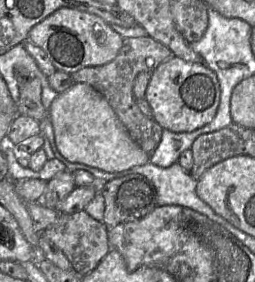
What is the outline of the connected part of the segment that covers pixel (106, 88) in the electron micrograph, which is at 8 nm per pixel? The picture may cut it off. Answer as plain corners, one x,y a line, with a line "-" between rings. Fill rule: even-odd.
149,36
125,38
117,56
111,62
102,66
85,67
71,74
74,83
91,85
105,97
131,138
149,156
158,147
164,129
153,118
148,118
141,112
133,95
133,85
139,73
152,72
171,56
169,48

